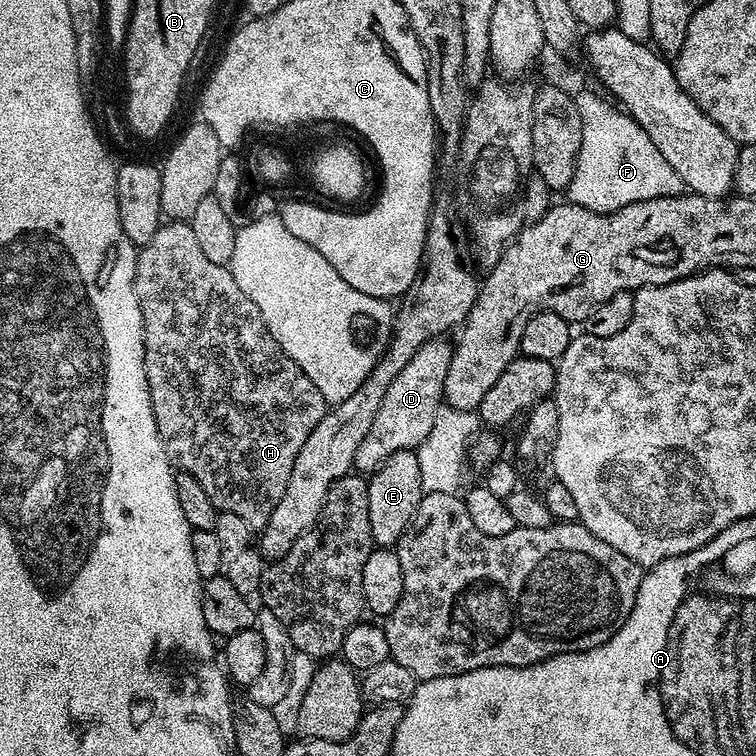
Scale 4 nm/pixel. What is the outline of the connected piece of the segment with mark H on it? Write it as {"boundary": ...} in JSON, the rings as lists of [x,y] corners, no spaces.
{"boundary":[[[182,220],[161,223],[154,238],[150,238],[150,242],[146,242],[139,249],[134,288],[144,319],[144,369],[150,390],[150,402],[154,410],[154,422],[158,426],[158,438],[166,450],[168,461],[172,463],[173,469],[190,474],[190,478],[201,484],[210,502],[214,502],[217,513],[238,514],[238,518],[242,518],[242,522],[249,524],[252,529],[264,529],[266,522],[270,522],[270,514],[274,514],[274,506],[282,502],[282,493],[286,491],[286,482],[290,482],[290,470],[294,470],[294,458],[298,458],[298,450],[302,450],[306,438],[310,438],[310,430],[314,430],[314,426],[322,422],[325,412],[329,411],[328,401],[322,398],[322,394],[318,394],[318,386],[314,386],[314,382],[306,378],[304,371],[284,353],[282,346],[274,342],[258,306],[254,306],[254,302],[250,302],[250,298],[242,294],[238,282],[234,282],[231,267],[210,262],[210,258],[202,254],[194,238],[191,223]]]}

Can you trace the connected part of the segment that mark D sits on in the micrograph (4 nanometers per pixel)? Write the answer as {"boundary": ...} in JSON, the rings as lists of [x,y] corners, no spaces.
{"boundary":[[[437,338],[426,342],[402,366],[402,374],[386,386],[386,394],[378,406],[378,414],[374,414],[374,422],[370,422],[370,434],[362,438],[356,451],[355,471],[360,474],[371,474],[382,467],[390,454],[402,450],[416,450],[427,442],[427,436],[433,429],[435,415],[444,400],[444,379],[446,370],[450,370],[450,358],[453,345],[447,339]]]}

